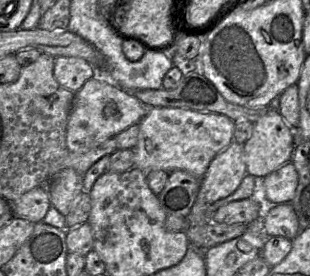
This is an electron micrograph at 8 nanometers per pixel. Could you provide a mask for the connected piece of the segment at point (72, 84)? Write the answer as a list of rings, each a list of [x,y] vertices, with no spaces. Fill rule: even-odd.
[[[55,57],[54,77],[64,88],[78,92],[84,84],[96,76],[96,69],[80,57]]]

